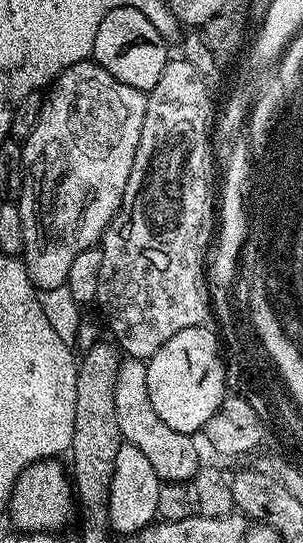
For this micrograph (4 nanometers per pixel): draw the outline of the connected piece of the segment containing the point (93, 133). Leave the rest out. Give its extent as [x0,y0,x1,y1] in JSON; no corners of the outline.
[17,61,147,290]

